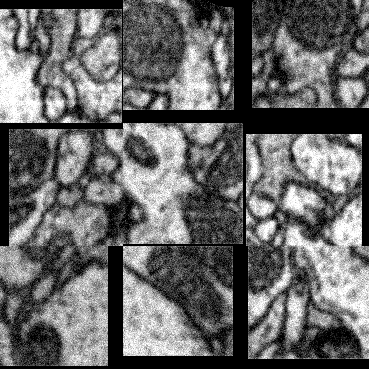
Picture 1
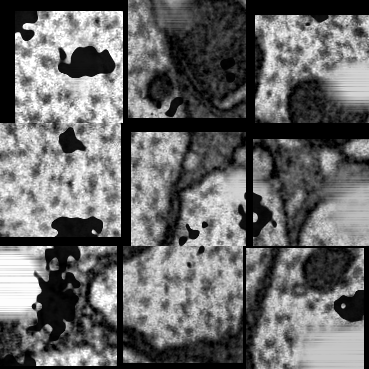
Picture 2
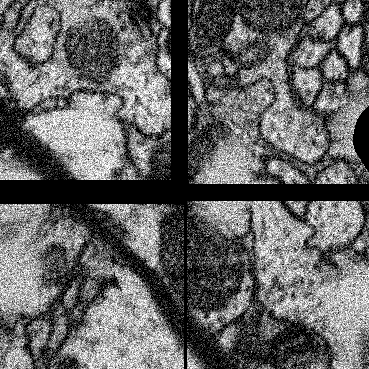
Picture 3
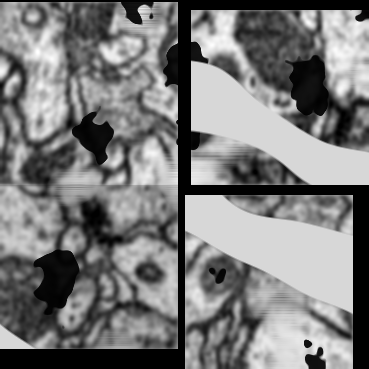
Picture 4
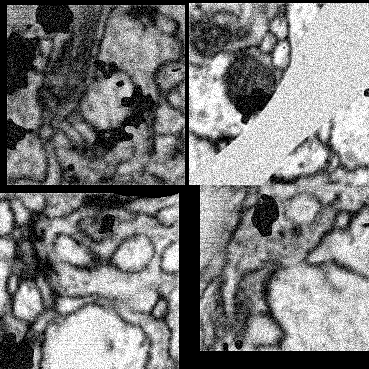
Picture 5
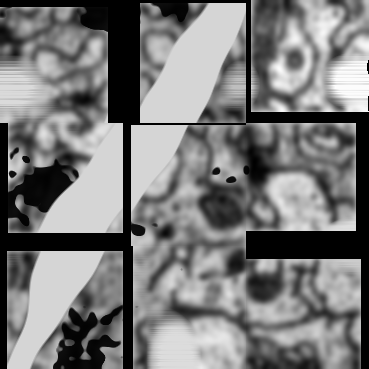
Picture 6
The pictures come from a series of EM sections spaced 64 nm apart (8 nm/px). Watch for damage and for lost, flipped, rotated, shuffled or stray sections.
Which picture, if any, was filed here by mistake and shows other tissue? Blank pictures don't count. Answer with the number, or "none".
2

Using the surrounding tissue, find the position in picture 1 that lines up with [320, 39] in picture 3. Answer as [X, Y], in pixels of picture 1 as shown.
[365, 52]

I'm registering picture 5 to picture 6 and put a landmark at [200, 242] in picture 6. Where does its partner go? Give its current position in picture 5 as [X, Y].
[366, 216]

